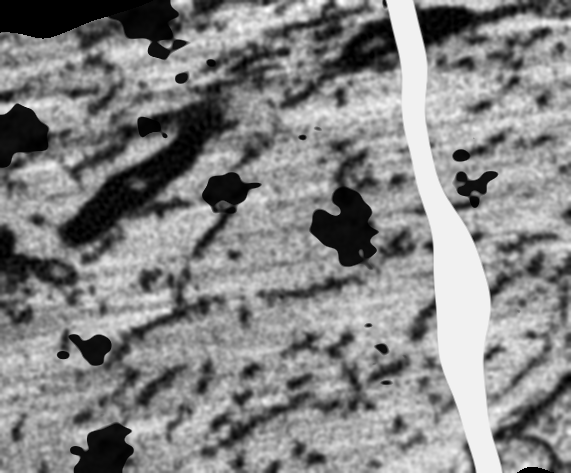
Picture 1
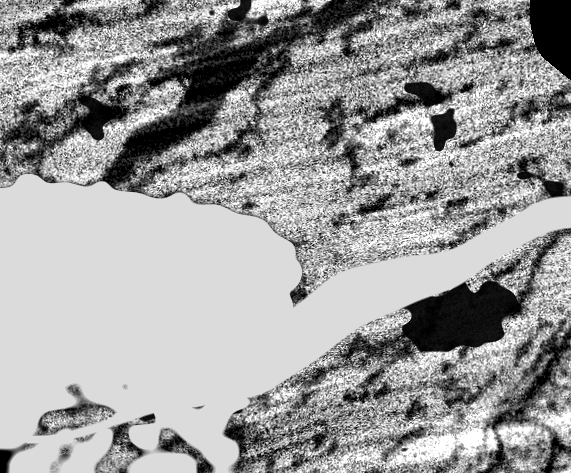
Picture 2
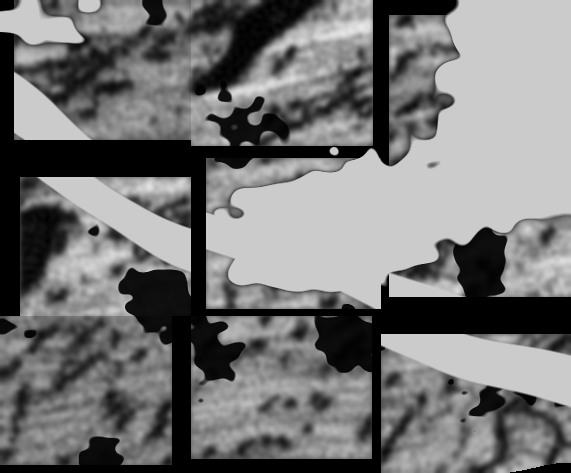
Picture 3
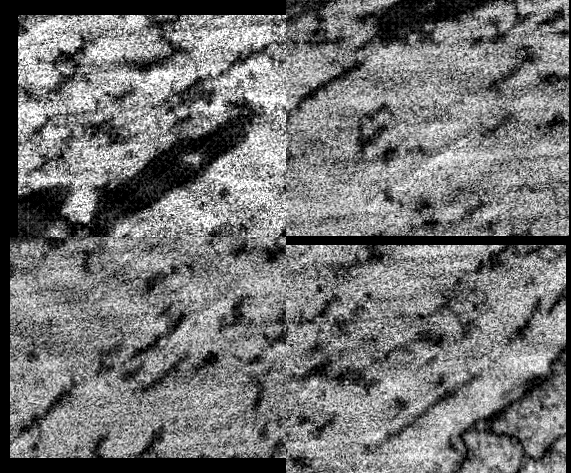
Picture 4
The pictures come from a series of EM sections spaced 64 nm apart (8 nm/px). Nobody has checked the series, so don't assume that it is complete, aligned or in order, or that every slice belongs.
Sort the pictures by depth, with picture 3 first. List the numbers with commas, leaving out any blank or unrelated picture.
3, 2, 1, 4

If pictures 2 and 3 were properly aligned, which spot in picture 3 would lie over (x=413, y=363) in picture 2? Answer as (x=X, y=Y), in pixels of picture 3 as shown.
(x=448, y=277)

